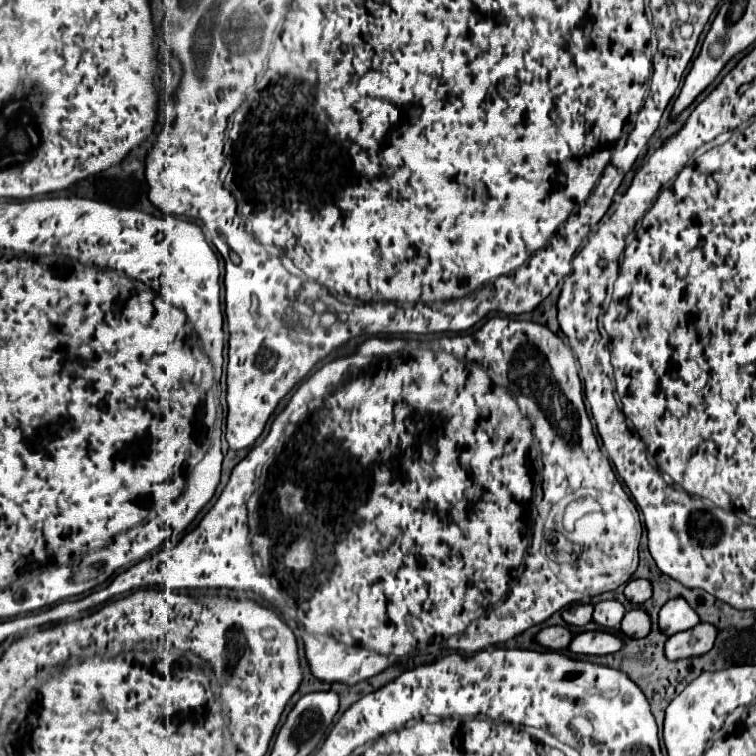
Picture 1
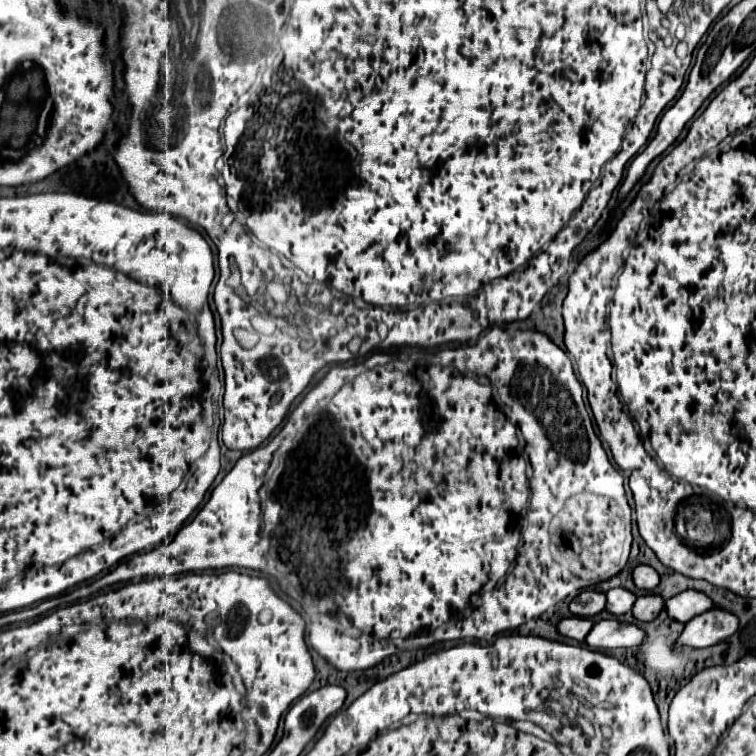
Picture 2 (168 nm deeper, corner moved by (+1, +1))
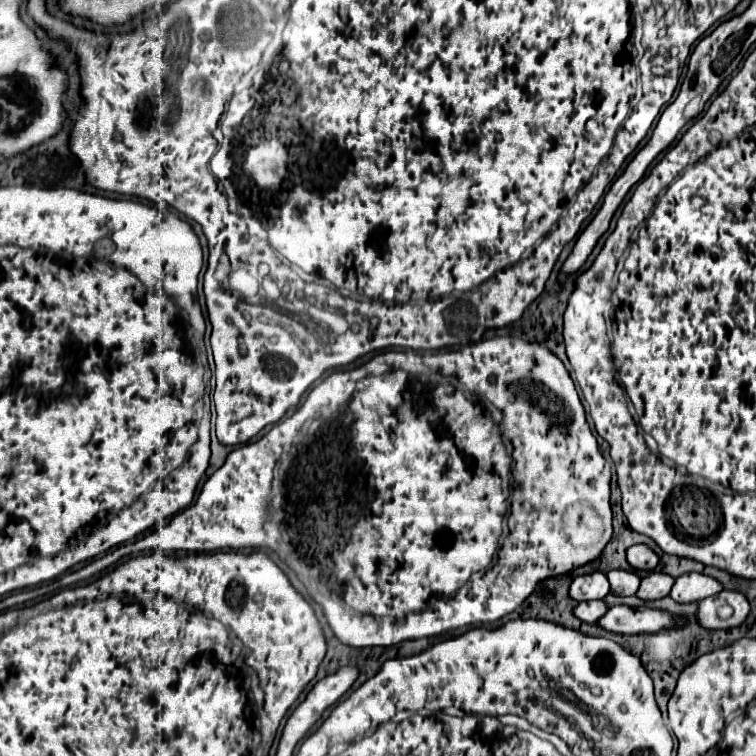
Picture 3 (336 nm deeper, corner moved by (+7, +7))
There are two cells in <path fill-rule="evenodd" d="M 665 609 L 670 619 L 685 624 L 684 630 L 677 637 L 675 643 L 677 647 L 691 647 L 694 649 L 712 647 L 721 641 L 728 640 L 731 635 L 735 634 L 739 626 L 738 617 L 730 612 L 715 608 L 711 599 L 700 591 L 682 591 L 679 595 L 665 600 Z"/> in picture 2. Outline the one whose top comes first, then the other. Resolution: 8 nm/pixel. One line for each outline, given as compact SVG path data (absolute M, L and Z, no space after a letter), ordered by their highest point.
M687 590L665 600L666 614L678 623L686 624L694 617L714 608L711 599L700 591Z
M714 607L688 621L677 637L675 646L694 649L712 647L728 640L735 634L738 626L738 617Z

